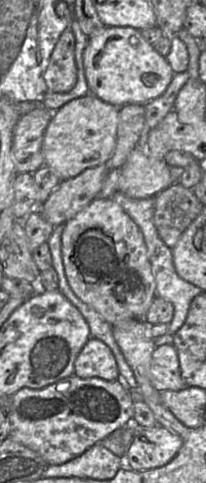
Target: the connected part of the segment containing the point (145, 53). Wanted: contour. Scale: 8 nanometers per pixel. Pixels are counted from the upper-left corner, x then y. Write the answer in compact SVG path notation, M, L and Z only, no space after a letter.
M104 26L96 34L88 36L84 50L84 69L89 92L116 107L126 104L145 105L159 97L169 86L174 72L165 56L160 55L145 38L141 31L133 27Z

